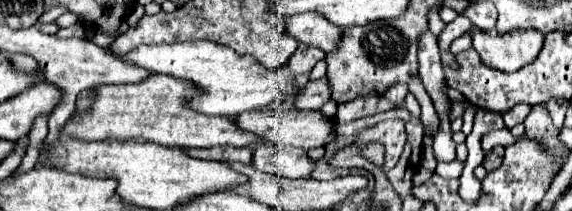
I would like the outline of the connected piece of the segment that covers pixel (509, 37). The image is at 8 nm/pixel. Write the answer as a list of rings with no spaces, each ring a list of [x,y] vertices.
[[[472,29],[472,47],[478,51],[480,59],[488,67],[508,73],[532,63],[540,53],[542,43],[544,35],[536,29],[508,31],[504,35]]]

